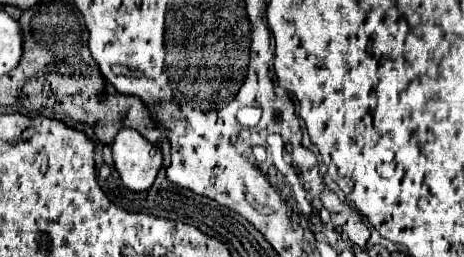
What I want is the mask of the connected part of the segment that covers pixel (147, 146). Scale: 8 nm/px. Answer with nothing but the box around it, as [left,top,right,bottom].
[113,128,163,192]

